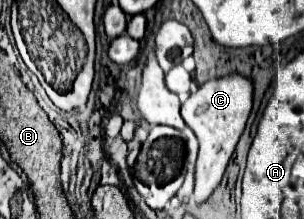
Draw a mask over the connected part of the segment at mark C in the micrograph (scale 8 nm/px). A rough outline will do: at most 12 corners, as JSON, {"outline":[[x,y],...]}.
{"outline":[[209,79],[181,105],[199,139],[197,203],[223,179],[253,81]]}

